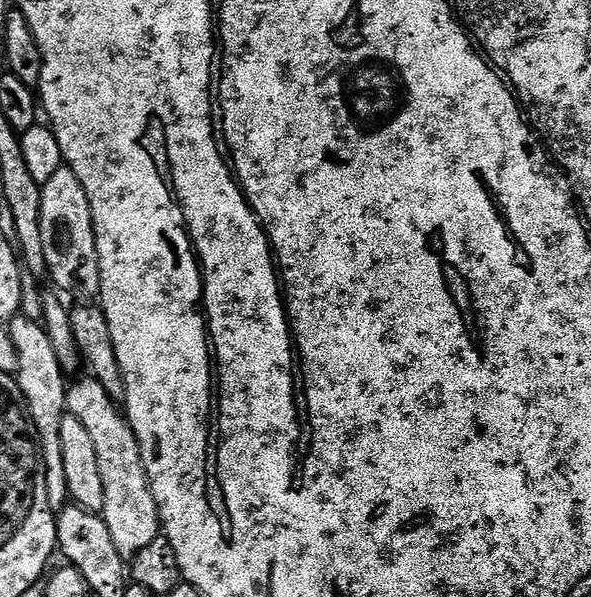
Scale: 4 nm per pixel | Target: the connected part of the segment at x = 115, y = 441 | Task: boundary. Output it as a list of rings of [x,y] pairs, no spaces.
[[[93,376],[77,377],[76,383],[68,386],[67,413],[71,417],[82,420],[86,432],[90,432],[90,440],[94,440],[94,452],[98,452],[98,472],[102,472],[102,488],[106,488],[106,504],[102,511],[102,517],[106,528],[110,528],[110,536],[120,555],[125,560],[136,557],[150,540],[161,537],[162,523],[160,521],[160,509],[156,507],[156,501],[152,495],[152,485],[148,483],[148,467],[146,454],[140,451],[141,439],[137,438],[132,427],[129,426],[127,417],[122,413],[118,402],[107,394],[106,388]]]

